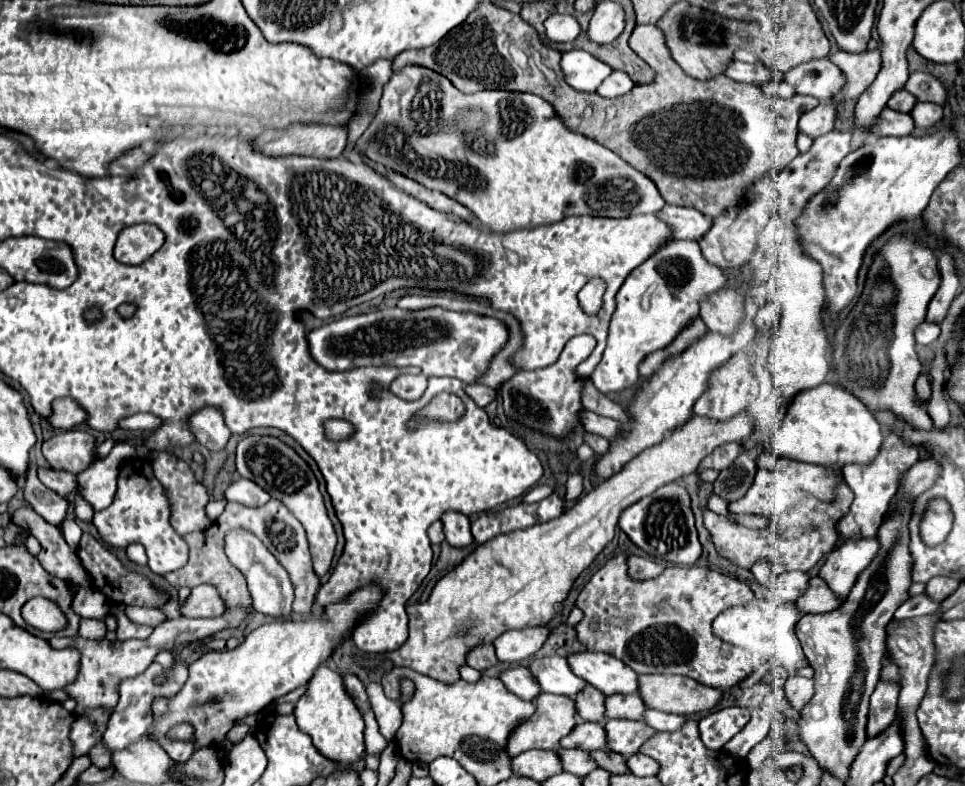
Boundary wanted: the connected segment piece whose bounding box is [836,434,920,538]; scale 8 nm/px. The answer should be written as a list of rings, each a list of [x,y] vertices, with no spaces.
[[[886,434],[880,446],[878,456],[870,462],[870,464],[846,464],[842,468],[844,480],[850,486],[850,490],[854,492],[854,502],[850,512],[836,524],[838,532],[844,538],[852,538],[854,534],[860,534],[864,538],[870,538],[878,532],[878,526],[882,522],[882,516],[888,508],[890,498],[896,494],[898,490],[898,482],[902,480],[902,476],[920,460],[918,448],[914,448],[912,444],[908,444],[906,440],[902,440],[896,434]]]

